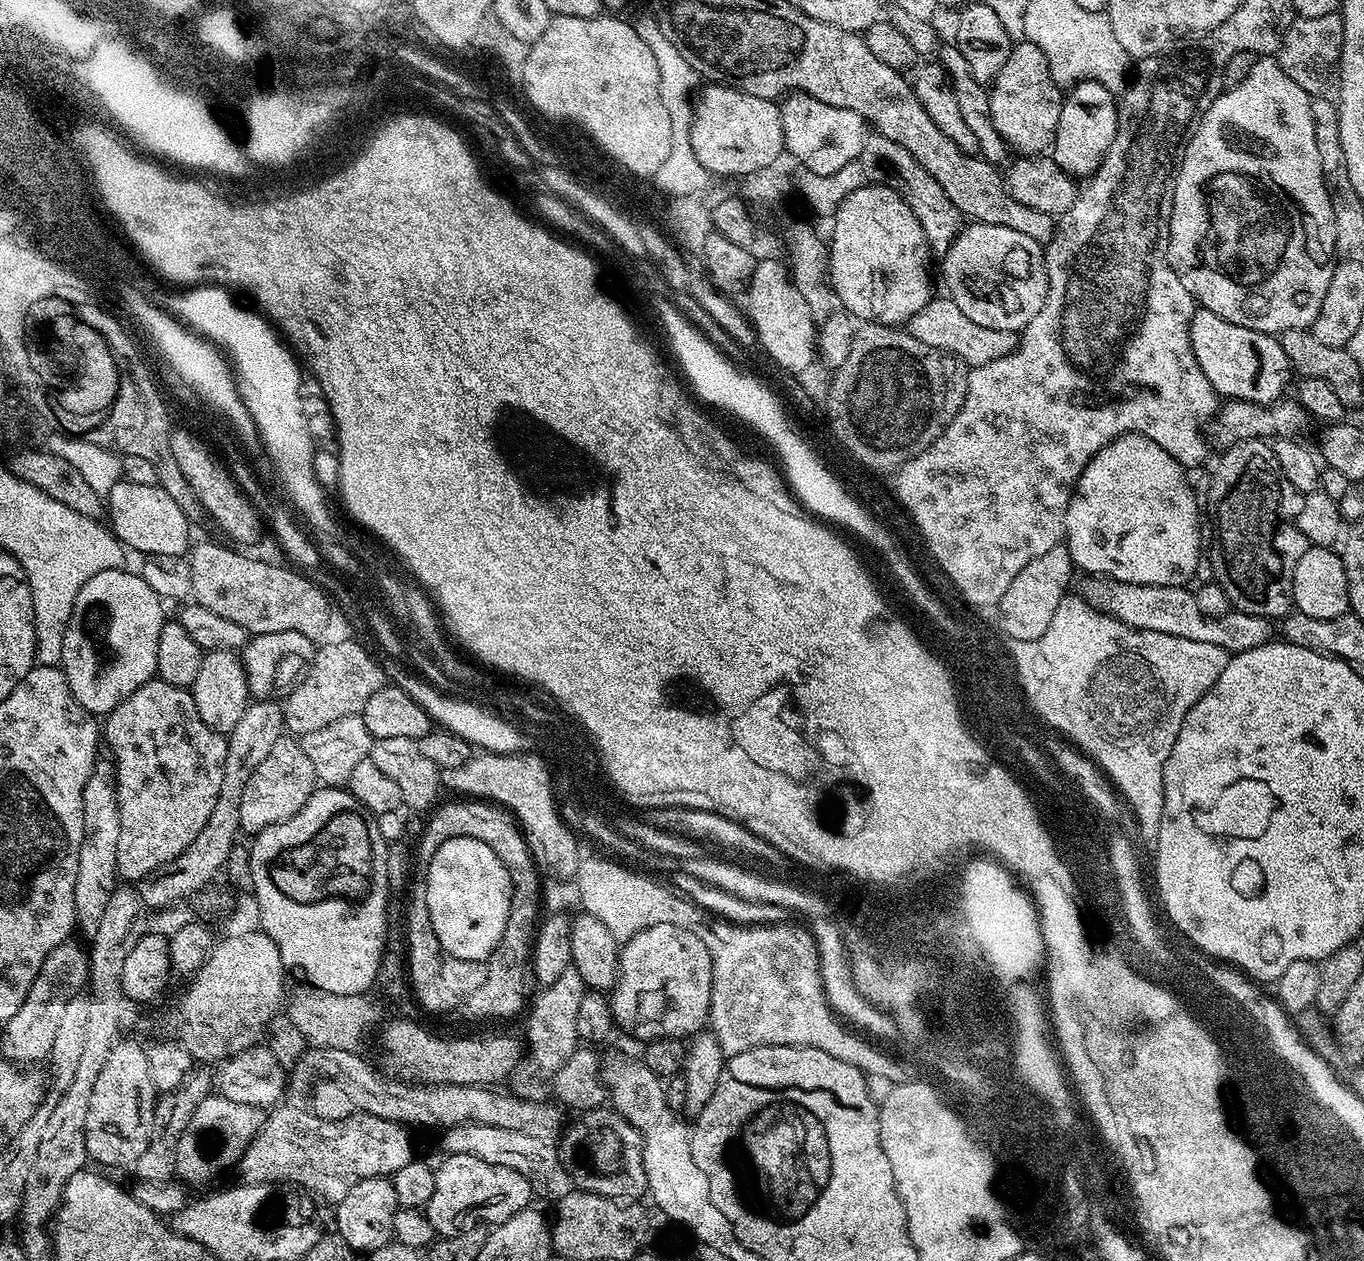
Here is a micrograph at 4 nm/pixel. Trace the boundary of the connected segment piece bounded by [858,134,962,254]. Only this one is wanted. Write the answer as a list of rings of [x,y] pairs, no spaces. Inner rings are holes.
[[[868,134],[864,137],[862,154],[859,164],[864,167],[865,177],[871,183],[885,184],[890,190],[894,190],[914,210],[914,218],[922,226],[922,230],[928,239],[928,247],[933,253],[943,254],[948,251],[952,239],[962,227],[962,217],[959,210],[946,198],[946,190],[918,166],[916,159],[898,142],[890,142],[890,138],[879,134]]]

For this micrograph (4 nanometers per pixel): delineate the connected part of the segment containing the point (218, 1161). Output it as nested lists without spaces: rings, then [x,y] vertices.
[[[210,1094],[195,1108],[190,1122],[175,1148],[176,1176],[183,1182],[202,1184],[221,1170],[239,1163],[242,1154],[264,1125],[265,1111],[260,1107]]]

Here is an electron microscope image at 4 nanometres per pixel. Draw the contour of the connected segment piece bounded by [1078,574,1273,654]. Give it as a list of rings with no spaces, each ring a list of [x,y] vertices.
[[[1095,574],[1078,589],[1085,603],[1105,616],[1120,621],[1125,628],[1142,628],[1151,632],[1170,634],[1178,638],[1186,638],[1190,642],[1210,644],[1228,654],[1245,652],[1269,643],[1273,639],[1273,621],[1267,616],[1248,616],[1245,612],[1235,610],[1227,612],[1222,618],[1206,618],[1202,610],[1198,610],[1195,595],[1182,584],[1170,586],[1154,586],[1153,584],[1122,584],[1116,580],[1101,578]]]

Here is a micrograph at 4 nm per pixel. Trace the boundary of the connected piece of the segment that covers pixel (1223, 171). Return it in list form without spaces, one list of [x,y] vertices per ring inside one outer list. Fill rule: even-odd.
[[[1257,58],[1250,74],[1246,74],[1246,78],[1242,78],[1242,82],[1221,91],[1215,102],[1208,107],[1206,114],[1200,119],[1200,125],[1186,146],[1186,154],[1182,158],[1179,168],[1176,169],[1176,185],[1174,186],[1168,236],[1174,236],[1174,240],[1178,240],[1178,230],[1184,232],[1184,216],[1200,216],[1200,212],[1202,212],[1204,218],[1198,218],[1198,220],[1204,220],[1204,224],[1200,224],[1198,228],[1204,228],[1204,232],[1194,234],[1194,236],[1202,238],[1196,246],[1196,262],[1198,262],[1196,268],[1208,270],[1210,278],[1220,280],[1224,276],[1226,278],[1226,292],[1214,292],[1222,286],[1222,282],[1216,282],[1214,286],[1212,286],[1212,282],[1210,284],[1204,282],[1204,286],[1202,286],[1202,282],[1194,282],[1196,278],[1190,270],[1188,270],[1188,274],[1184,274],[1180,281],[1182,286],[1186,286],[1186,290],[1200,308],[1218,314],[1218,318],[1226,318],[1226,322],[1234,322],[1234,326],[1246,326],[1250,330],[1269,334],[1279,334],[1295,328],[1308,330],[1311,329],[1313,322],[1322,310],[1322,298],[1326,298],[1326,290],[1330,286],[1330,278],[1332,277],[1336,243],[1334,242],[1334,206],[1330,206],[1330,194],[1322,174],[1322,161],[1318,158],[1318,141],[1314,138],[1312,101],[1313,97],[1310,93],[1302,90],[1302,86],[1298,86],[1298,82],[1294,82],[1294,78],[1290,78],[1290,74],[1286,74],[1286,70],[1282,70],[1279,59]],[[1248,284],[1250,284],[1250,288],[1254,288],[1254,292],[1246,292]]]

